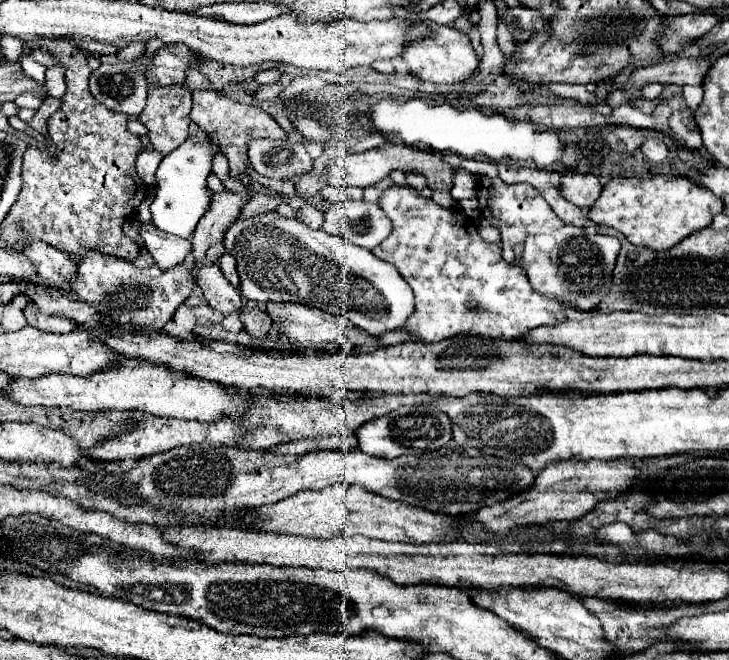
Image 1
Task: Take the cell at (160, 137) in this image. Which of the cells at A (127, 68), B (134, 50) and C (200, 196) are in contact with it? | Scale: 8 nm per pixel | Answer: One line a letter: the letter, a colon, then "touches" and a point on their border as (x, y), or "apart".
A: touches (146, 102)
B: apart
C: touches (175, 148)

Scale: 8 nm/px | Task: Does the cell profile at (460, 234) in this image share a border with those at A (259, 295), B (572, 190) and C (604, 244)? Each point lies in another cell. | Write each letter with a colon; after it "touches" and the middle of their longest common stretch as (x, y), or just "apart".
A: touches (404, 282)
B: apart
C: touches (527, 277)

